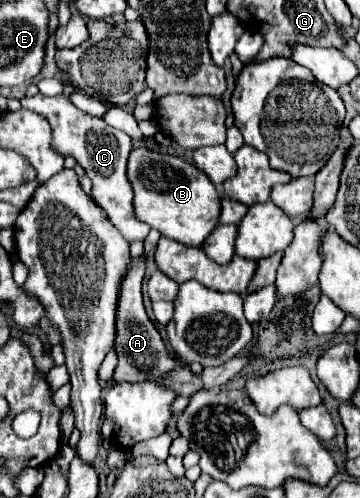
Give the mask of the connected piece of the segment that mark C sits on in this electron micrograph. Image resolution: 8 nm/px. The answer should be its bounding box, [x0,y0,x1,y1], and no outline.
[21,94,149,242]

